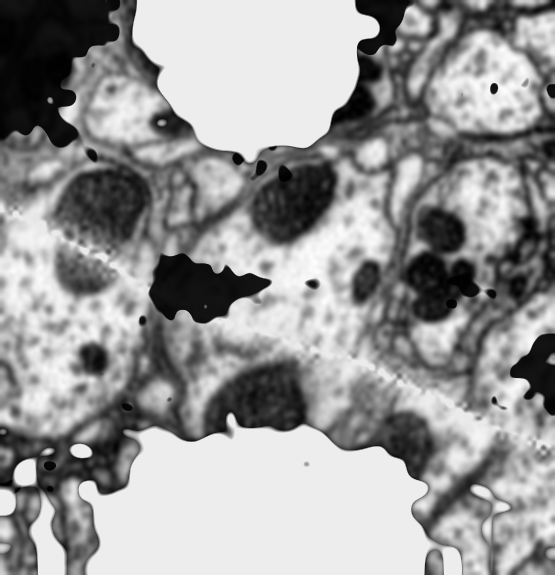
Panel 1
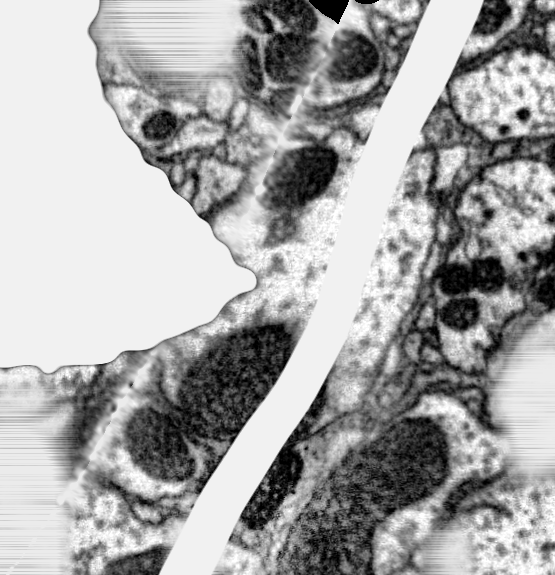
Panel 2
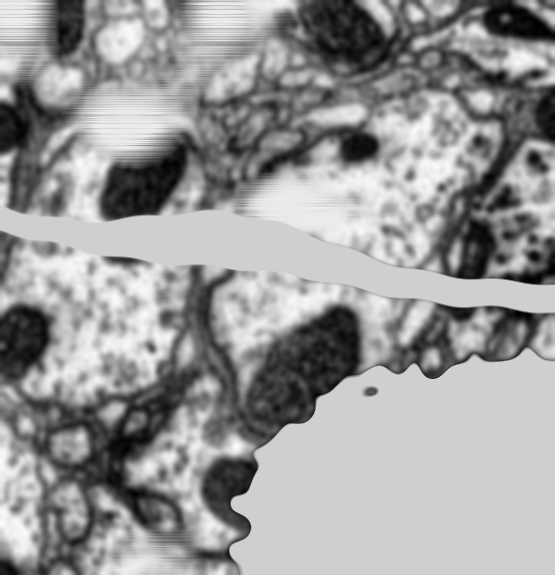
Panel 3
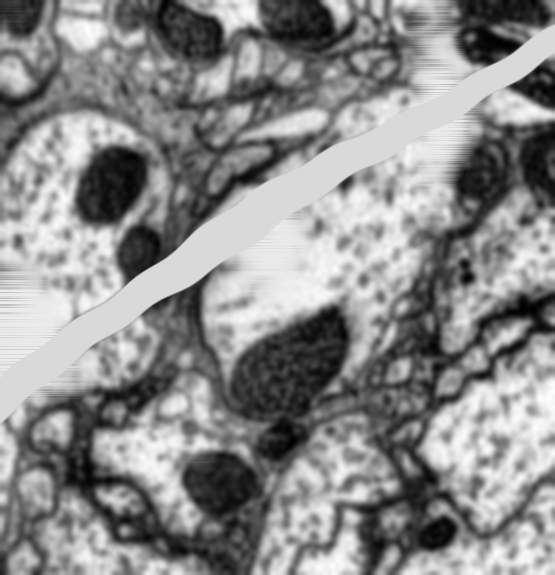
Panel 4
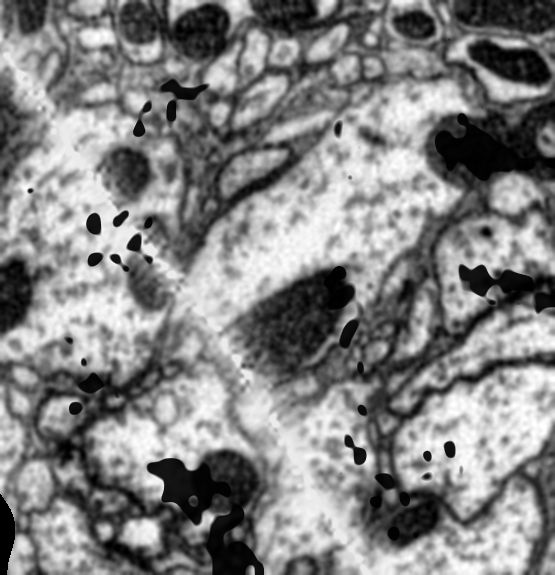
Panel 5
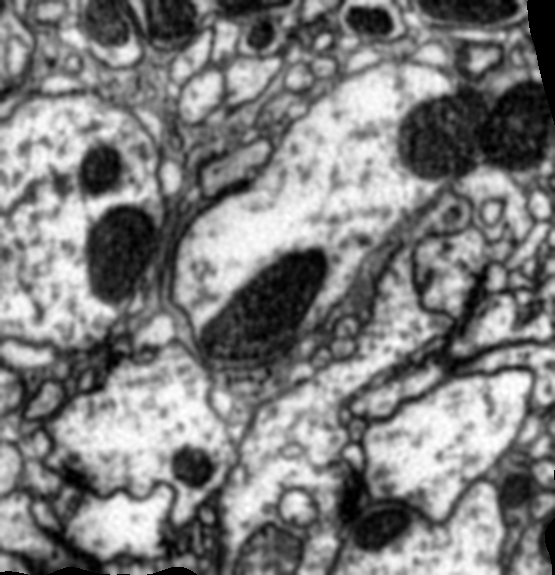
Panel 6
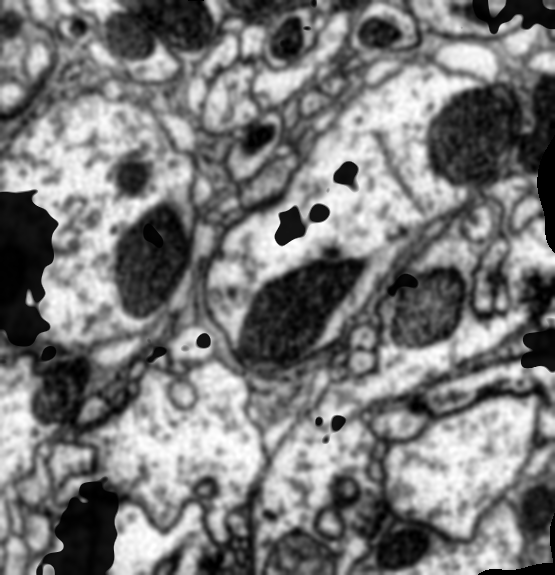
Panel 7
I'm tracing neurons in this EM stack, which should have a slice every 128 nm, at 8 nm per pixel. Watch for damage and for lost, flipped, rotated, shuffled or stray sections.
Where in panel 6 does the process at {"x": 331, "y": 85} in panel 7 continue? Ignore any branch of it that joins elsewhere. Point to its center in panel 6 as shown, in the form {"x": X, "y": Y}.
{"x": 323, "y": 67}

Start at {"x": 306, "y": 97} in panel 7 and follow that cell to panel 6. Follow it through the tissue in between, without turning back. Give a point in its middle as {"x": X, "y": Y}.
{"x": 300, "y": 79}

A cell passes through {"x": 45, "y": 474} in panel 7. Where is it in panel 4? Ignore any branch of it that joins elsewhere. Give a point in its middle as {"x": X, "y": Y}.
{"x": 36, "y": 486}

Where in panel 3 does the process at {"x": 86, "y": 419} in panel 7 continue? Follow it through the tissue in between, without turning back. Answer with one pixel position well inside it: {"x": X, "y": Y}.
{"x": 72, "y": 446}

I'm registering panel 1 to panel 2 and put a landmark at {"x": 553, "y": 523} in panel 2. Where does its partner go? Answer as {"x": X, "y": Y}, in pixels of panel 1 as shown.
{"x": 523, "y": 515}

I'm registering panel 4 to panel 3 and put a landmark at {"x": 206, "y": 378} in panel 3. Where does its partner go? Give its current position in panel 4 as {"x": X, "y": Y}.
{"x": 182, "y": 381}

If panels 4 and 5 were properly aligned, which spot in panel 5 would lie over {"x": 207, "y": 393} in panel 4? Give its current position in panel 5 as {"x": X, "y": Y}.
{"x": 205, "y": 388}

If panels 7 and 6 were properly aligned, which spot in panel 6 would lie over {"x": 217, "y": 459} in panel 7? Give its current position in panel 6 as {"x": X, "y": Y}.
{"x": 187, "y": 442}

